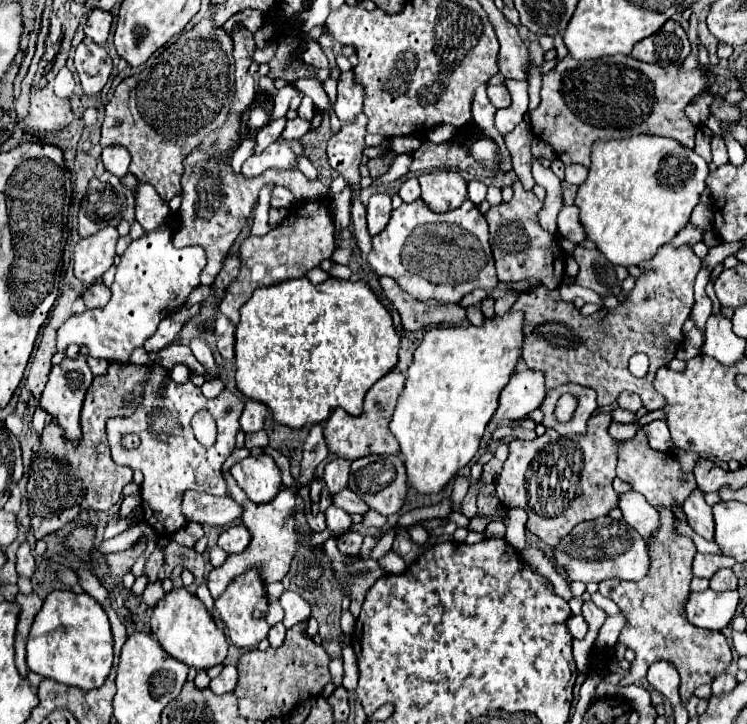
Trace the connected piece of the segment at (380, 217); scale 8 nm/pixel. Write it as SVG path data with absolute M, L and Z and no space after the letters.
M387 193L371 195L367 203L367 227L371 235L377 235L383 231L383 227L389 223L391 217L391 197Z

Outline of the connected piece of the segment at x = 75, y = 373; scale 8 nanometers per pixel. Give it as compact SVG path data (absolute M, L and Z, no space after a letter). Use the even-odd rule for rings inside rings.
M79 355L77 359L65 357L59 365L53 365L45 391L41 395L41 407L47 411L49 417L55 417L59 421L67 439L71 439L71 441L79 439L79 415L81 415L85 391L91 385L91 381L93 381L93 373L87 365L87 357L83 357L83 355Z

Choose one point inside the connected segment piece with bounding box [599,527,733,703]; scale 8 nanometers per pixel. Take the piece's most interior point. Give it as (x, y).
(653, 606)

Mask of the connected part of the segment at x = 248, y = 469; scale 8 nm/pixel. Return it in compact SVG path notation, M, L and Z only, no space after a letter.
M269 455L239 461L231 475L253 503L269 503L281 489L281 471Z

